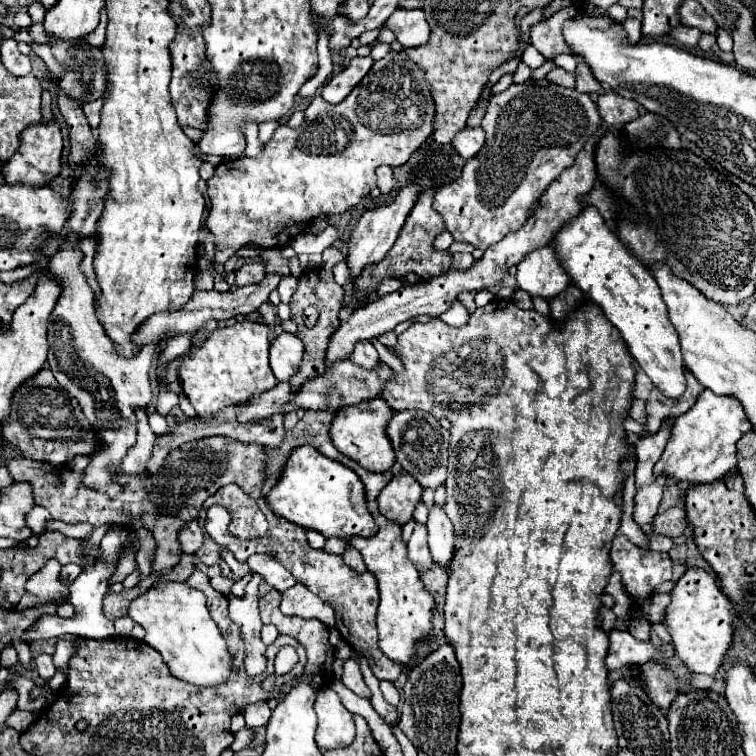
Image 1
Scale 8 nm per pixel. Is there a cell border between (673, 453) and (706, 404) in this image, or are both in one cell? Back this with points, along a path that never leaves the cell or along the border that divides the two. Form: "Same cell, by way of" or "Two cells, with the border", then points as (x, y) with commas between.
Same cell, by way of (682, 425)

